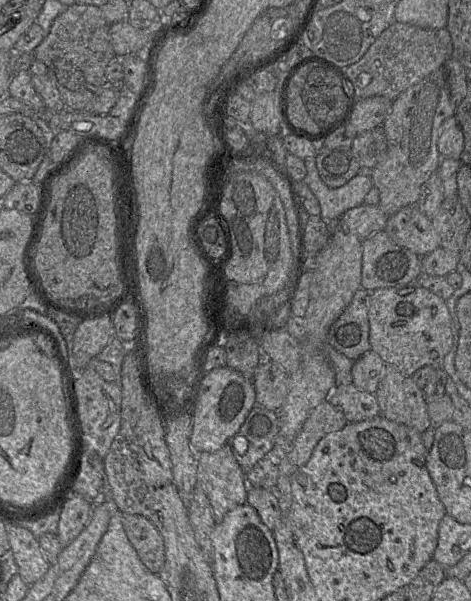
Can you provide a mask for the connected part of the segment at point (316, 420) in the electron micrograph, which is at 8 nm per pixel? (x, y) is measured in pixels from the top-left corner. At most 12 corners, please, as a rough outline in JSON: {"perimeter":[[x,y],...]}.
{"perimeter":[[328,399],[311,411],[288,454],[305,465],[318,442],[347,423]]}

